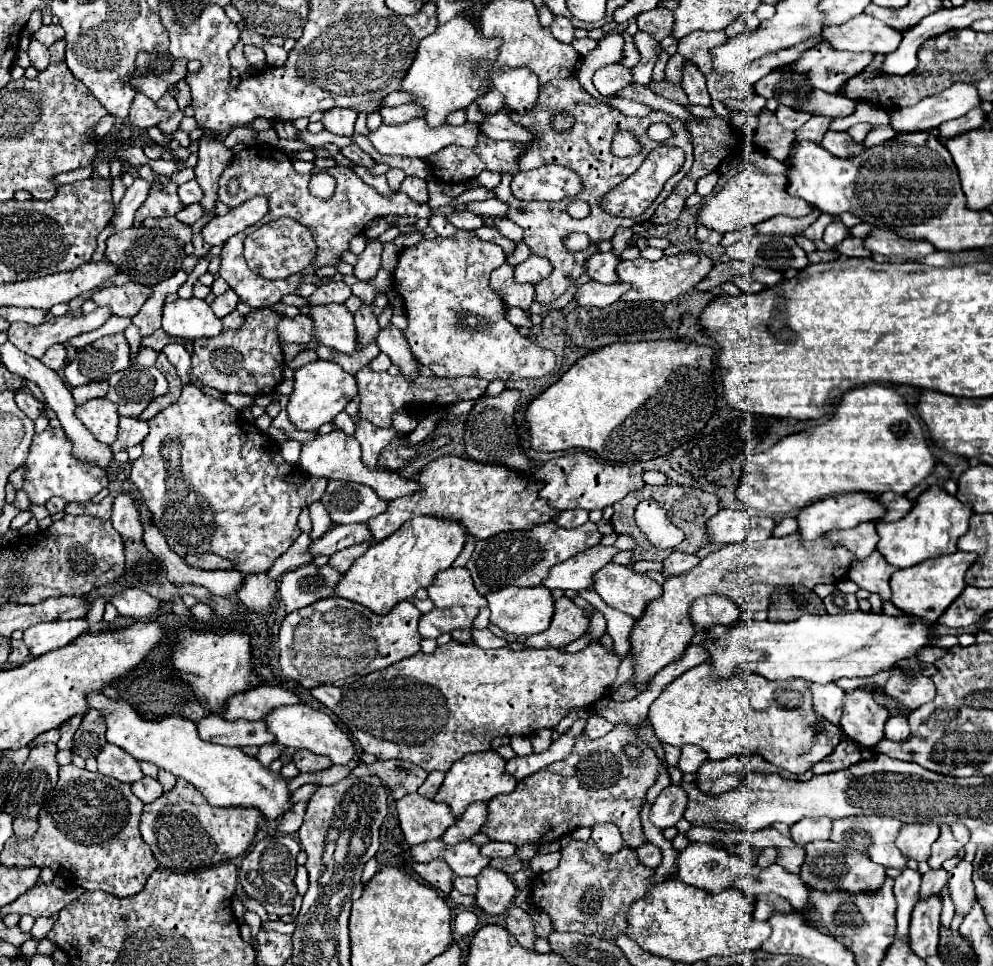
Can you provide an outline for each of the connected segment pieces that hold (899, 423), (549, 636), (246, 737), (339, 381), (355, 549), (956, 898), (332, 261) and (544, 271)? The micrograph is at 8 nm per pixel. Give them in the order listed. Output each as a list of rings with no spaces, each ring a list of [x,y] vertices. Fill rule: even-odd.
[[[872,383],[844,393],[836,413],[824,425],[794,433],[778,441],[764,453],[754,455],[746,461],[740,489],[736,491],[738,499],[750,507],[756,515],[766,517],[784,517],[800,511],[806,505],[812,505],[816,499],[842,493],[908,493],[914,485],[926,479],[936,467],[936,459],[926,445],[924,427],[918,417],[914,417],[906,405],[906,399],[892,387]]]
[[[560,597],[556,601],[556,609],[554,609],[554,617],[550,627],[540,633],[540,635],[532,635],[526,639],[526,647],[566,647],[568,643],[576,641],[584,631],[588,629],[588,617],[584,615],[584,611],[580,607],[576,607],[570,599]]]
[[[206,715],[198,721],[198,733],[202,741],[228,745],[228,747],[246,747],[246,745],[266,745],[274,743],[272,733],[266,731],[264,721],[226,721],[222,717]]]
[[[314,361],[300,369],[294,375],[294,393],[288,401],[290,421],[304,431],[316,431],[320,425],[334,421],[334,417],[346,409],[346,405],[358,395],[358,385],[354,375],[346,373],[340,365],[332,361]]]
[[[364,541],[364,545],[352,545],[350,549],[342,549],[340,553],[334,553],[334,555],[330,557],[328,565],[334,567],[334,569],[338,569],[340,573],[346,573],[346,571],[350,569],[350,565],[352,565],[358,557],[362,557],[362,553],[368,551],[370,545],[372,545],[372,541],[368,541],[368,543]]]
[[[960,861],[952,871],[948,871],[948,891],[950,899],[956,907],[956,915],[966,917],[968,909],[972,909],[974,897],[974,885],[972,885],[972,865]]]
[[[254,145],[254,147],[244,147],[240,153],[234,155],[230,161],[228,169],[220,175],[218,181],[218,199],[226,203],[228,207],[238,207],[244,201],[252,197],[266,197],[270,201],[270,211],[266,213],[264,219],[278,219],[282,215],[292,217],[306,225],[318,245],[318,255],[316,261],[310,269],[320,269],[326,265],[336,265],[350,247],[350,239],[364,231],[366,223],[376,219],[376,217],[388,217],[388,215],[408,215],[416,219],[430,219],[432,211],[428,205],[420,205],[412,200],[406,193],[396,191],[392,197],[380,197],[372,187],[368,187],[352,169],[348,167],[332,167],[326,169],[328,175],[336,179],[336,191],[330,199],[318,199],[312,197],[308,191],[308,181],[310,175],[300,175],[294,171],[292,161],[288,155],[282,151],[268,147],[268,145]],[[230,177],[238,177],[240,181],[240,193],[236,197],[230,197],[226,193],[226,183]]]
[[[530,255],[526,261],[522,261],[520,265],[514,267],[514,281],[536,285],[542,279],[546,279],[550,273],[552,273],[552,265],[548,259],[538,257],[538,255]]]

